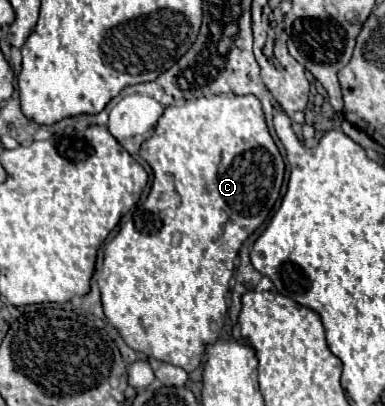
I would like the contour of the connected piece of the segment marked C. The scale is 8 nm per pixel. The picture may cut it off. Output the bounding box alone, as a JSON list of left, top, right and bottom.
[99,92,283,372]

